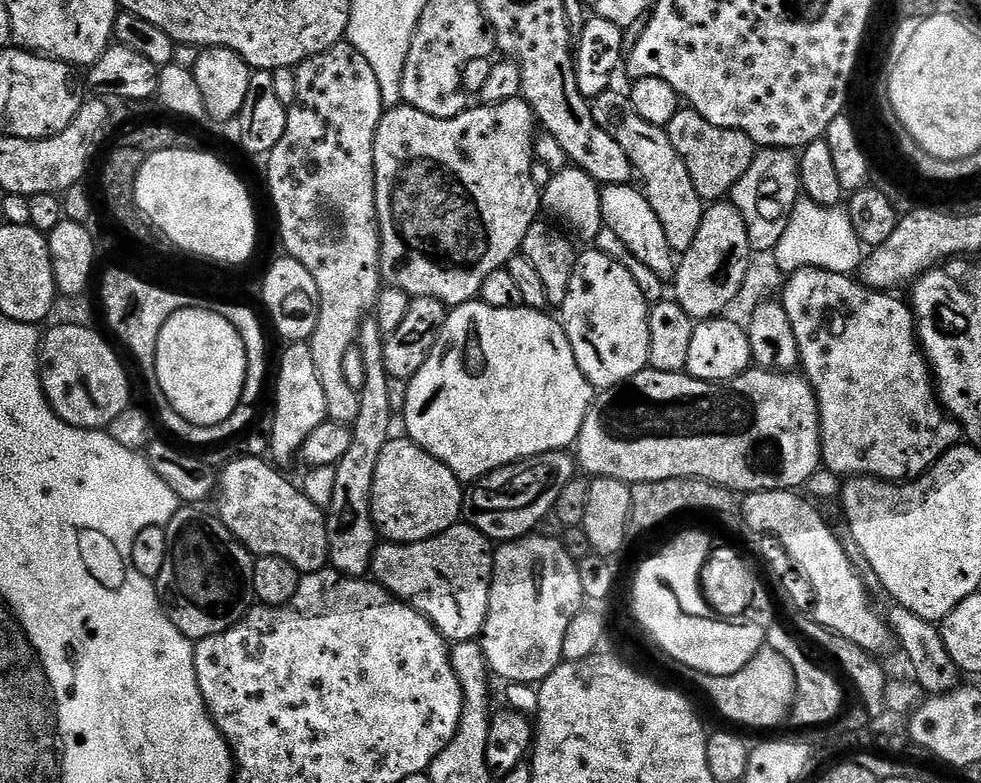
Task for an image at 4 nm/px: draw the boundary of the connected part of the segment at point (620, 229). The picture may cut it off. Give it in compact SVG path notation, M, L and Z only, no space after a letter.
M605 184L600 188L600 218L603 227L609 228L638 258L648 267L649 273L654 277L671 277L674 272L674 256L672 260L673 241L666 234L662 222L658 222L658 214L646 202L640 188L627 184Z

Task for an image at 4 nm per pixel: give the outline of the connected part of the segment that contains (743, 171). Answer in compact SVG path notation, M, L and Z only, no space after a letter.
M691 110L677 111L666 131L672 149L680 155L680 162L701 200L716 202L727 197L738 180L746 176L754 155L753 142L746 134L735 132L733 128L710 126L710 122Z

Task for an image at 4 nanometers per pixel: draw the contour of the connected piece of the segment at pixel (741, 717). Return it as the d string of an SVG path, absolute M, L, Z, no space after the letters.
M765 646L738 670L738 674L711 676L705 681L702 692L712 699L713 706L726 719L736 724L745 724L748 728L776 728L789 719L796 702L796 675L778 650Z

